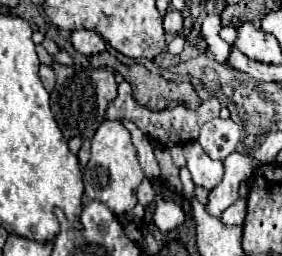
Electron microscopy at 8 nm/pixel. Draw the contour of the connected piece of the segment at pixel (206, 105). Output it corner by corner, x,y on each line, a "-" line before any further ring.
126,81
120,83
120,87
118,87
118,97
110,103
110,107
108,107
108,111
106,111
106,119
116,119
116,121
128,119
128,121
132,121
146,137
158,139
158,143
164,145
164,147
190,143
192,139
198,137
200,125
204,125
206,121
210,121
210,119
214,119
214,117
218,117
218,115
220,115
220,101
218,101
216,97
210,97
210,99
204,101
198,109
188,109
188,107
178,105
178,107
174,107
174,109
164,109
164,111
154,113
154,111
150,111
150,109
146,109
146,107
142,107
142,105
138,105
138,103
134,101
134,97
132,97
132,87
130,87
130,83
126,83

